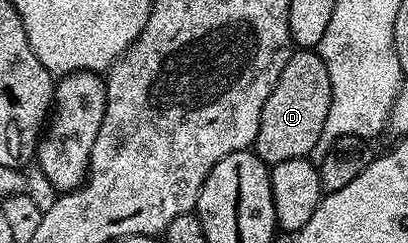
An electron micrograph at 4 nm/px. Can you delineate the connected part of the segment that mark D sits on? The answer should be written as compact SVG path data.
M295 49L288 64L284 64L284 72L280 72L280 80L276 80L276 88L272 88L272 96L264 104L264 112L260 112L260 128L252 147L254 153L267 164L313 155L331 104L332 80L317 49Z

